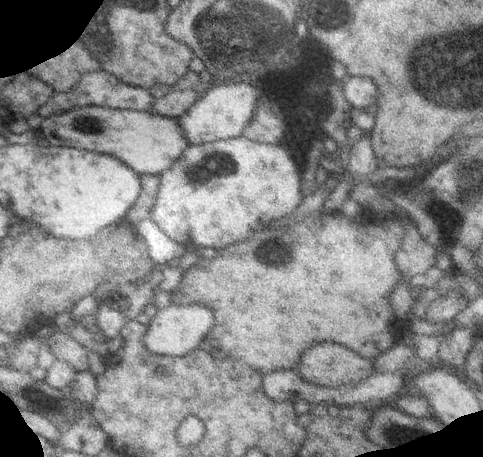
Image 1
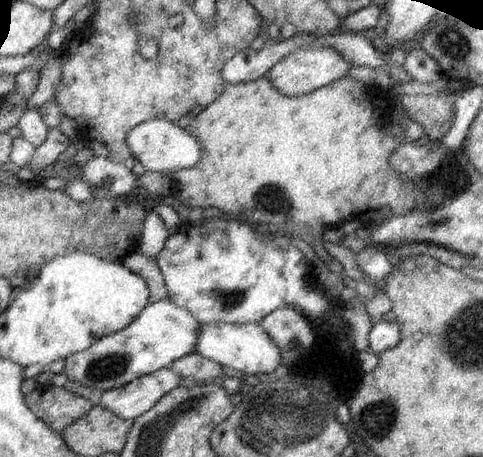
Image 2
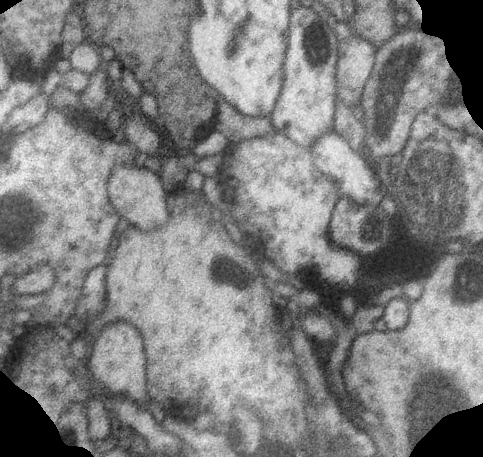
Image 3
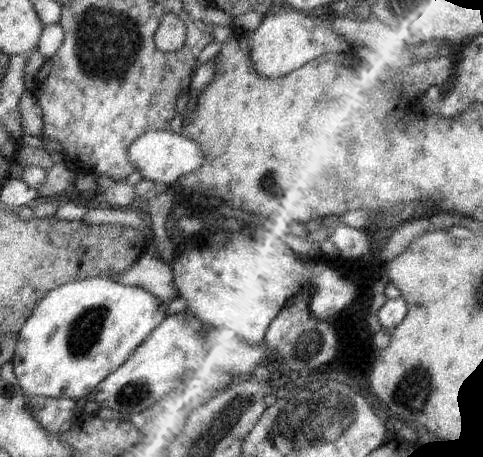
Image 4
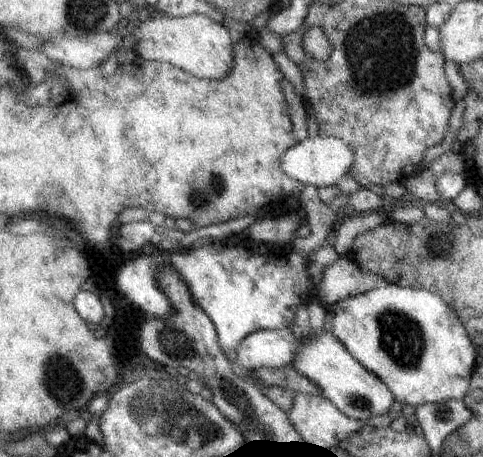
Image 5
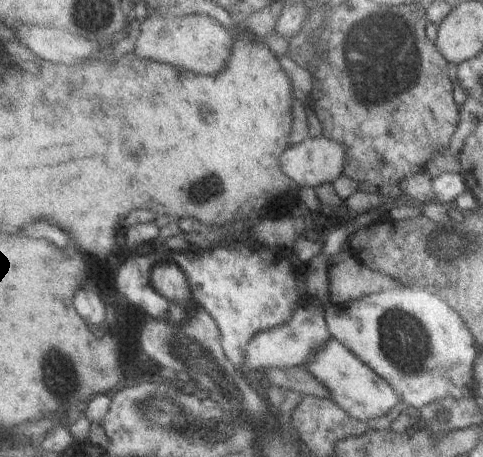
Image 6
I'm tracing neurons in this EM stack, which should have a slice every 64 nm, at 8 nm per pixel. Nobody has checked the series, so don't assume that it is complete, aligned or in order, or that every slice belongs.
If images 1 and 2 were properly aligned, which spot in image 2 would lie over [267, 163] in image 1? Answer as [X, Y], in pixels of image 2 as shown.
[280, 286]

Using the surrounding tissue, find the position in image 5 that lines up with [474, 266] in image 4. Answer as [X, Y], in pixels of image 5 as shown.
[4, 260]

